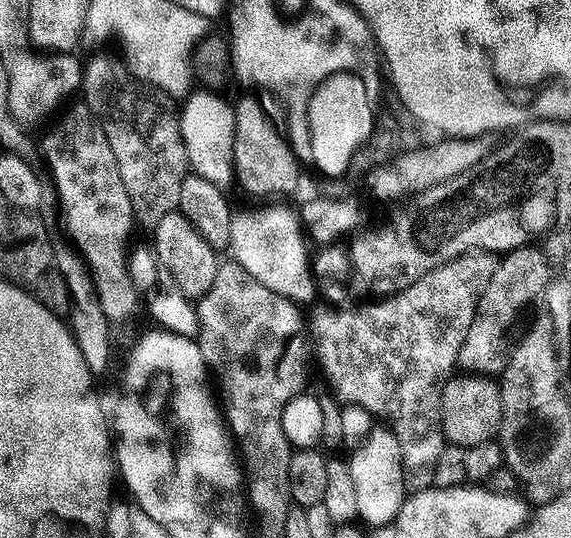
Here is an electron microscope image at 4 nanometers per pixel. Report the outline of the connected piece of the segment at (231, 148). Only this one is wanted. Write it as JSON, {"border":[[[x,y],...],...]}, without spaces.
{"border":[[[192,91],[184,101],[180,122],[190,169],[225,190],[235,180],[235,116],[234,107],[221,98],[214,91]]]}

